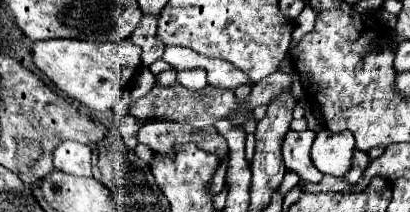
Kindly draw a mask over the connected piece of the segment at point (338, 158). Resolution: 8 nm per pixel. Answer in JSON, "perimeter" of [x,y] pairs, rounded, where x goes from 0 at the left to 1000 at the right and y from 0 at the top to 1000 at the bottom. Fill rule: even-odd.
{"perimeter":[[[780,613],[761,679],[756,745],[785,821],[834,840],[859,792],[859,717],[863,717],[859,623],[844,613],[834,632],[810,632],[800,613]]]}

